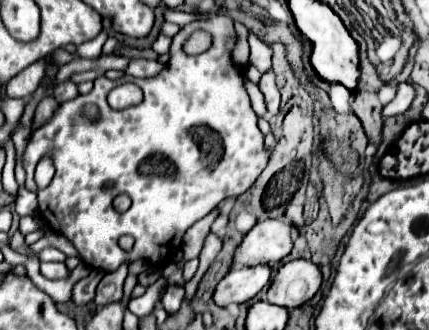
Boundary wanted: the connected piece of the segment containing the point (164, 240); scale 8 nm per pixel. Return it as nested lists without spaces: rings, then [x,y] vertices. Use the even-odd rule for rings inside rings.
[[[214,16],[214,18],[210,18],[210,20],[192,22],[192,24],[184,26],[184,28],[174,36],[174,42],[172,42],[172,46],[170,46],[172,58],[170,58],[170,62],[168,62],[168,68],[162,70],[162,74],[158,74],[156,78],[136,78],[136,80],[134,80],[134,76],[124,76],[124,78],[118,78],[118,80],[110,80],[110,78],[106,78],[106,76],[98,76],[98,78],[94,80],[94,88],[92,88],[88,94],[76,96],[74,100],[68,100],[68,102],[64,102],[62,106],[58,106],[56,112],[52,114],[52,118],[50,118],[44,126],[40,126],[38,130],[32,132],[32,136],[30,136],[30,140],[28,140],[28,146],[26,146],[26,150],[24,150],[26,188],[38,194],[38,214],[46,220],[46,224],[50,224],[50,228],[52,228],[54,232],[64,234],[64,236],[74,244],[74,248],[80,252],[82,260],[84,260],[88,266],[92,266],[92,268],[102,268],[104,272],[114,272],[124,260],[134,262],[134,260],[138,260],[138,258],[150,262],[152,266],[158,266],[158,262],[164,262],[164,260],[172,258],[172,256],[178,252],[178,248],[182,246],[182,236],[184,236],[184,232],[186,232],[194,222],[198,222],[200,218],[204,218],[206,214],[210,214],[224,198],[244,194],[244,192],[256,182],[256,178],[260,176],[260,172],[266,168],[272,150],[266,148],[264,136],[262,136],[262,132],[260,132],[260,128],[258,128],[258,124],[256,124],[256,112],[252,110],[250,98],[248,98],[248,94],[246,94],[246,90],[244,90],[244,84],[242,84],[244,72],[242,72],[242,68],[238,68],[238,66],[232,62],[232,50],[234,50],[234,46],[236,46],[236,32],[234,32],[234,22],[232,22],[228,16]],[[196,30],[208,32],[208,34],[212,36],[212,46],[210,46],[206,52],[202,52],[202,54],[190,56],[190,54],[184,52],[184,42],[186,42],[188,36],[192,36]],[[124,82],[136,82],[136,84],[142,88],[142,92],[144,92],[144,100],[142,100],[138,106],[130,106],[130,108],[124,108],[124,110],[112,110],[112,108],[108,106],[108,102],[106,102],[108,92],[110,92],[112,88],[124,84]],[[86,104],[96,104],[96,106],[98,106],[98,122],[96,122],[96,120],[90,120],[90,118],[84,114],[82,106],[86,106]],[[156,154],[164,156],[164,158],[170,162],[170,170],[168,170],[168,172],[154,172],[154,156],[156,156]],[[44,156],[48,156],[48,158],[52,160],[52,164],[54,164],[54,168],[56,168],[56,174],[54,174],[52,182],[50,182],[44,190],[38,190],[38,188],[36,188],[36,182],[34,182],[34,170],[36,170],[36,164],[40,162],[40,158],[44,158]],[[118,194],[128,194],[128,196],[132,198],[132,206],[130,206],[126,212],[116,212],[114,206],[112,206],[112,200],[114,200]],[[124,234],[130,234],[130,236],[134,238],[134,248],[132,248],[132,252],[124,252],[124,250],[118,246],[118,238],[124,236]]]

